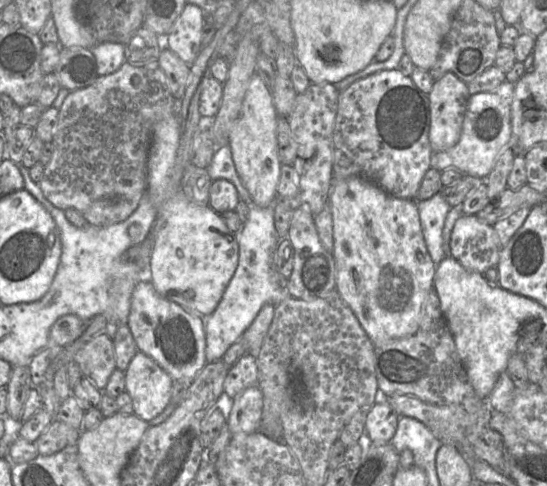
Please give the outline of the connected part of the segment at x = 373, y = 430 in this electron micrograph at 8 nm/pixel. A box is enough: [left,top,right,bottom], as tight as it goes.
[365,396,399,443]

